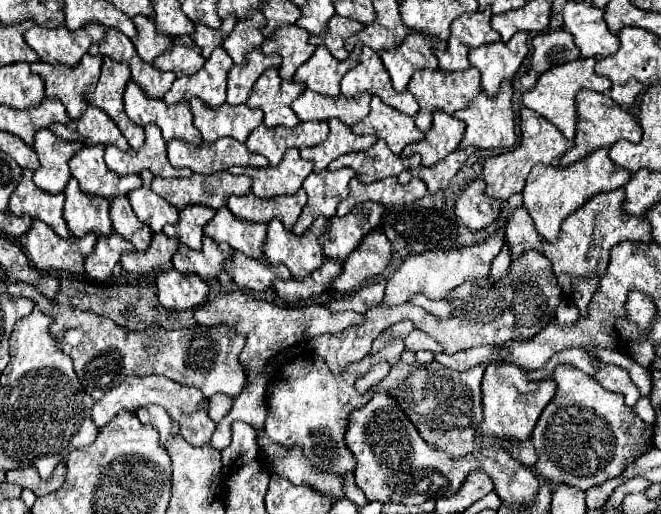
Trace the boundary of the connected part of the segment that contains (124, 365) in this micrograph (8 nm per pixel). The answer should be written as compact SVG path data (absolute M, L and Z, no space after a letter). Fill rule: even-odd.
M10 281L8 293L14 297L32 299L34 303L38 303L42 313L54 317L50 331L54 333L56 343L60 343L62 351L72 357L74 371L84 391L88 391L96 401L112 387L118 387L128 375L164 375L180 385L198 387L204 393L204 397L212 397L216 393L238 397L246 385L244 367L240 363L240 353L246 337L238 335L224 323L214 327L204 327L196 323L180 329L148 327L144 331L130 331L116 325L112 319L46 299L36 287L30 287L28 283Z

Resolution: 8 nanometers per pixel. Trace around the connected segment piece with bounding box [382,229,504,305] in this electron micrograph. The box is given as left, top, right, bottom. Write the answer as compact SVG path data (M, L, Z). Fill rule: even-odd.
M498 229L492 237L488 237L482 243L474 243L472 247L458 247L458 249L448 249L448 251L424 251L424 253L410 255L398 267L398 271L388 279L386 295L382 303L400 305L400 303L410 301L410 297L416 293L424 293L428 299L444 299L448 291L458 287L460 283L468 279L488 277L490 263L500 253L502 245L504 245L504 229Z

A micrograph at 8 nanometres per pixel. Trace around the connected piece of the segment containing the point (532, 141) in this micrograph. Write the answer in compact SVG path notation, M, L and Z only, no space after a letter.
M522 109L520 111L520 143L516 149L512 149L510 153L502 153L496 157L488 157L482 165L482 177L486 181L486 195L488 197L496 197L502 201L508 201L510 195L518 193L524 189L526 185L526 177L530 173L530 169L536 163L544 163L544 165L556 165L560 155L564 155L564 151L568 151L568 147L572 147L570 139L560 137L560 133L556 131L556 127L552 127L552 123L548 123L542 115L538 115L532 109Z

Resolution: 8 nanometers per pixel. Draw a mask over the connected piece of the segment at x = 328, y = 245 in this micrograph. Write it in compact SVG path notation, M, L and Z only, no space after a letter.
M372 203L370 205L370 217L366 223L360 223L356 217L356 211L350 211L344 217L330 217L326 233L320 239L320 245L324 249L326 257L334 259L346 259L350 251L360 245L366 233L374 231L380 227L380 219L384 213L382 203Z

